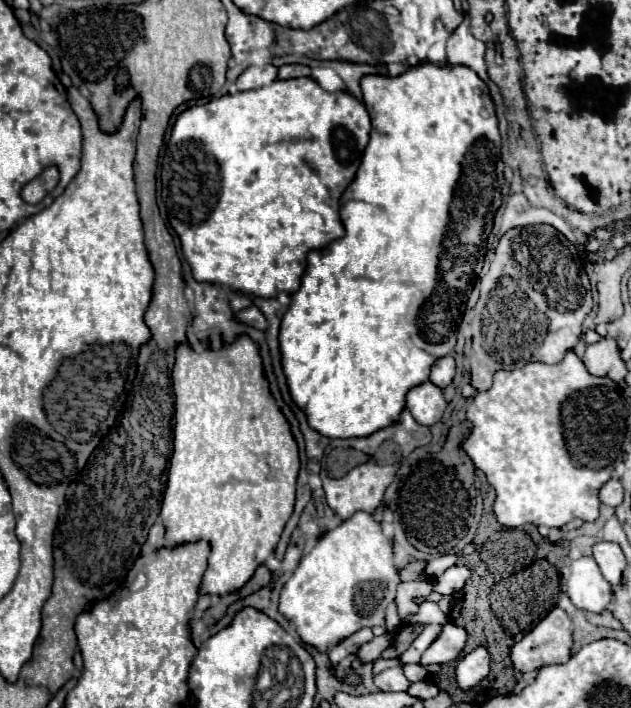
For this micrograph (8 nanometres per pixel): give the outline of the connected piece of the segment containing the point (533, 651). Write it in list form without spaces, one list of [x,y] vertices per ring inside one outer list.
[[[560,607],[552,609],[510,651],[518,671],[536,671],[544,665],[566,663],[572,657],[572,621]]]

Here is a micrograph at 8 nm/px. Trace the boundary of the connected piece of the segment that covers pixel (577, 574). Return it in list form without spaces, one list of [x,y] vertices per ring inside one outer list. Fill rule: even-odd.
[[[582,557],[570,563],[566,593],[578,609],[588,613],[604,613],[612,601],[612,585],[604,581],[594,557]]]

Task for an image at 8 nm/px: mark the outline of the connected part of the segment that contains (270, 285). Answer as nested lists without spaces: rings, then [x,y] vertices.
[[[312,77],[276,79],[256,91],[238,91],[234,95],[228,93],[228,95],[212,99],[204,105],[194,105],[194,107],[188,107],[186,111],[182,111],[174,121],[170,141],[168,141],[164,157],[162,157],[160,195],[166,205],[168,221],[182,241],[182,253],[192,267],[194,279],[206,281],[206,283],[224,283],[236,291],[250,291],[256,297],[274,297],[280,291],[294,293],[300,287],[300,277],[306,271],[308,253],[314,249],[322,249],[330,241],[344,235],[338,201],[340,201],[340,195],[344,193],[344,189],[348,187],[348,183],[354,179],[354,173],[360,165],[364,147],[368,143],[368,133],[370,133],[370,117],[368,117],[364,103],[358,101],[348,91],[340,91],[340,93],[324,91],[318,85],[318,81]]]

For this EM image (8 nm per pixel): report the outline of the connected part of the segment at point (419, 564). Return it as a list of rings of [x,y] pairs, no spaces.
[[[412,561],[404,567],[404,581],[426,581],[424,567],[428,561]]]

